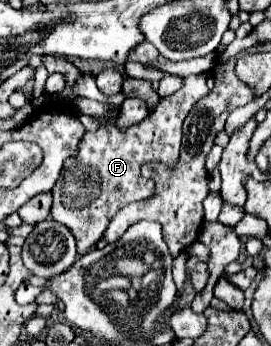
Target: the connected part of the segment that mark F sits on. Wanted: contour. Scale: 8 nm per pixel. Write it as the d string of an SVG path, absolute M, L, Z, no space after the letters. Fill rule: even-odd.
M210 73L184 77L182 87L170 95L160 99L156 109L138 125L130 127L130 131L118 131L114 123L102 123L96 133L86 133L80 143L80 153L74 159L66 161L62 169L62 179L52 189L54 207L50 211L52 219L66 225L78 243L78 255L88 253L104 235L110 219L126 205L134 201L142 201L154 195L156 183L152 179L142 177L144 163L164 163L166 167L176 167L180 155L180 129L184 117L190 113L192 105L208 95L206 79Z

